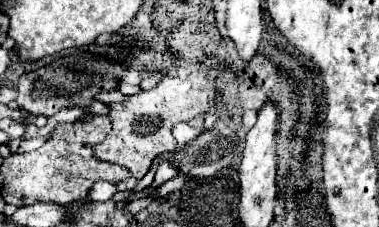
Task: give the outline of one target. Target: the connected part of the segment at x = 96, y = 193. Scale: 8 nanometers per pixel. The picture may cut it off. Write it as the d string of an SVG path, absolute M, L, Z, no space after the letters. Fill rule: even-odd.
M99 180L94 184L88 195L84 199L89 199L91 201L104 202L112 198L112 196L118 192L115 185Z

